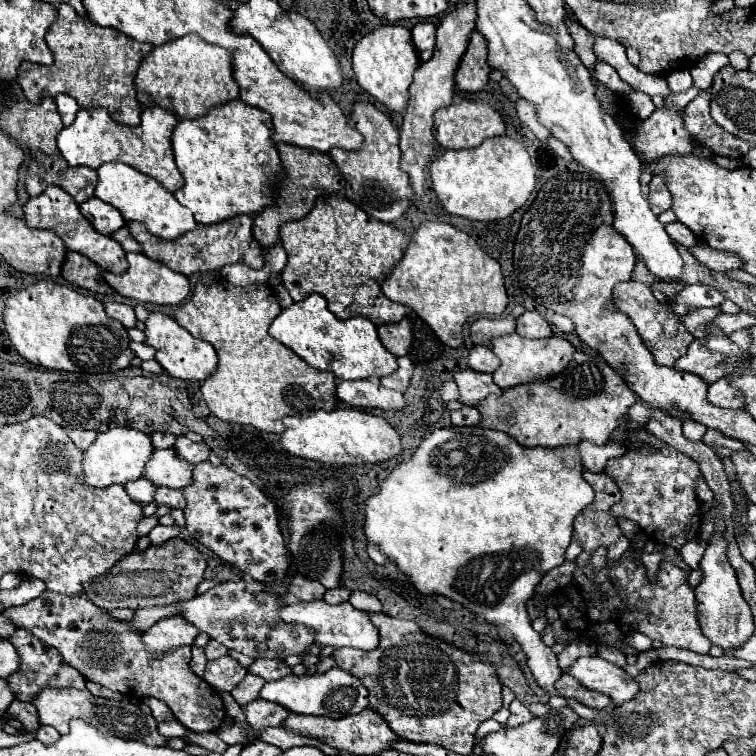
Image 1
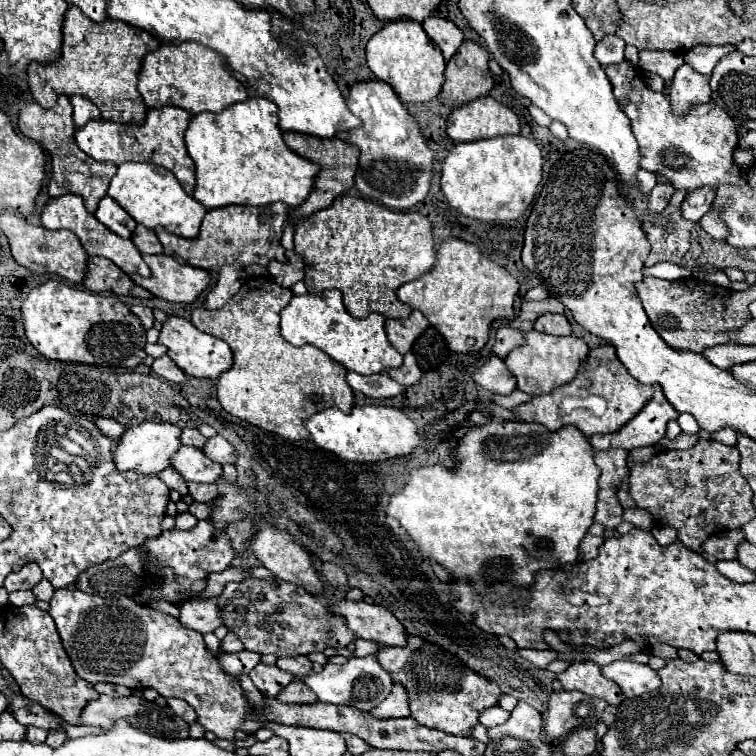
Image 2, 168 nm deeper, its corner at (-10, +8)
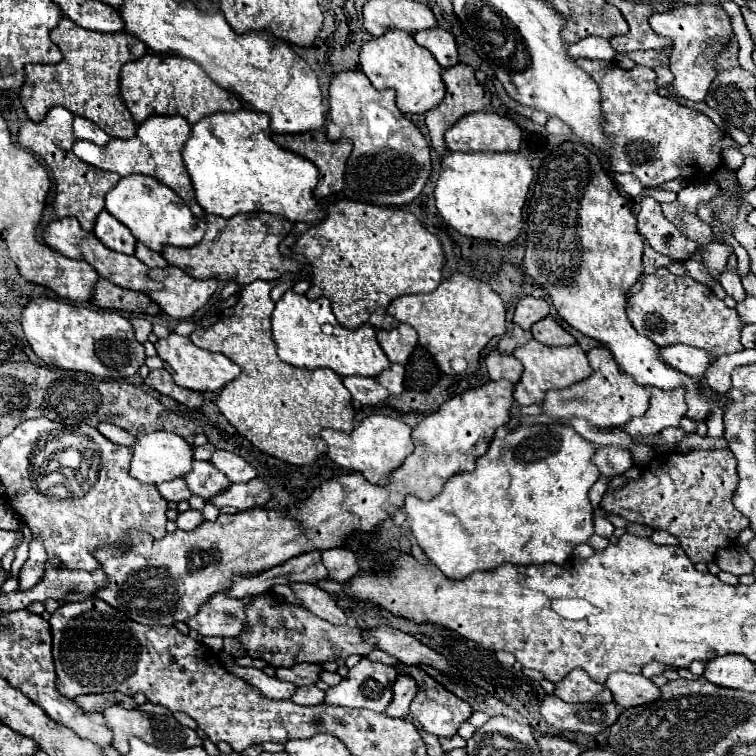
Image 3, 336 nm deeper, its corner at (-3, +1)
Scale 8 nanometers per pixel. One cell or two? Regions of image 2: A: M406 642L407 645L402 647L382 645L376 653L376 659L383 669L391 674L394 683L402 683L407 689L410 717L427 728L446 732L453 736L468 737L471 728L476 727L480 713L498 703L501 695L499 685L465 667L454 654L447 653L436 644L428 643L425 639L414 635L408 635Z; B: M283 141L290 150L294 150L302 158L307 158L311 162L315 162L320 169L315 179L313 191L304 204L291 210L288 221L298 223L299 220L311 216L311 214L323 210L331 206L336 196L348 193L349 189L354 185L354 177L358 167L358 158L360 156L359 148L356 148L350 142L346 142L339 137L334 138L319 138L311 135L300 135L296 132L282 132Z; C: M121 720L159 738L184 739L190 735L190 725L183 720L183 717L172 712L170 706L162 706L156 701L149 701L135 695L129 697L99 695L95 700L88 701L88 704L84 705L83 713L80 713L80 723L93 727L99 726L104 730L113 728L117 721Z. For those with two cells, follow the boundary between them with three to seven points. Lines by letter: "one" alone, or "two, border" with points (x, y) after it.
A: one
B: one
C: one

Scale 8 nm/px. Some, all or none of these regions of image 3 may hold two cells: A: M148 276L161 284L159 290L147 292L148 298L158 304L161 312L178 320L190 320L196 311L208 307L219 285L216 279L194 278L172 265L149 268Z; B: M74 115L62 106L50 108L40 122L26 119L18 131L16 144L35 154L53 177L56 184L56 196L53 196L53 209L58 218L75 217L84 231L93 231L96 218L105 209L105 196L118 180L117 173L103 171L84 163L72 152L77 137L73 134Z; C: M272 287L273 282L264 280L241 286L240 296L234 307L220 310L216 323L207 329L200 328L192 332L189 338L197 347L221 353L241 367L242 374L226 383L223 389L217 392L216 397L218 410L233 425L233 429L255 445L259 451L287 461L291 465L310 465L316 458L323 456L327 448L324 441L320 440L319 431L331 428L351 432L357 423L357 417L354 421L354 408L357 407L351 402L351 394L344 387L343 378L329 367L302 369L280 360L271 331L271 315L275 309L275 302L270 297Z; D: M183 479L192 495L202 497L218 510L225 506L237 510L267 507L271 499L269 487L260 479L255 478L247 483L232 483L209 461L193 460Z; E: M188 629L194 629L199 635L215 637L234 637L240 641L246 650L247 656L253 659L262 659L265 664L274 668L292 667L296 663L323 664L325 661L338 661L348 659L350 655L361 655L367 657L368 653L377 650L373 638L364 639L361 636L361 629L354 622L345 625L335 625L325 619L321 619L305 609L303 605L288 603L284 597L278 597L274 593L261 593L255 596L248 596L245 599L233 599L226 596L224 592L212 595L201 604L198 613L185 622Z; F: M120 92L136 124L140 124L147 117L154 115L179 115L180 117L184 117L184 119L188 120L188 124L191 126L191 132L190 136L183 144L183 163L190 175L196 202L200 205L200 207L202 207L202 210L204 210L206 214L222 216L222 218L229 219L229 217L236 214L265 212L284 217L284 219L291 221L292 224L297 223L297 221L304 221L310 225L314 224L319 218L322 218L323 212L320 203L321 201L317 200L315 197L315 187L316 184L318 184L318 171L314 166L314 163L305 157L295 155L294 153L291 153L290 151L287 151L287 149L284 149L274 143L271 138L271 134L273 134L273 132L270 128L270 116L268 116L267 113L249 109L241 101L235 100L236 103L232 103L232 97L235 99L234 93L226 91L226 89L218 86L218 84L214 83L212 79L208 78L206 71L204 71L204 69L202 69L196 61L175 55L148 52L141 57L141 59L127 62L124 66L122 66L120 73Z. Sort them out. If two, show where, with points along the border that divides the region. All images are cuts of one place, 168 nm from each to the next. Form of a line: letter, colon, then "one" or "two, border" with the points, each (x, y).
A: one
B: one
C: one
D: two, border (230, 482), (225, 488), (206, 499)
E: two, border (251, 596), (244, 606), (245, 623), (237, 638)
F: two, border (244, 107), (235, 111), (214, 112), (203, 116), (190, 125)

